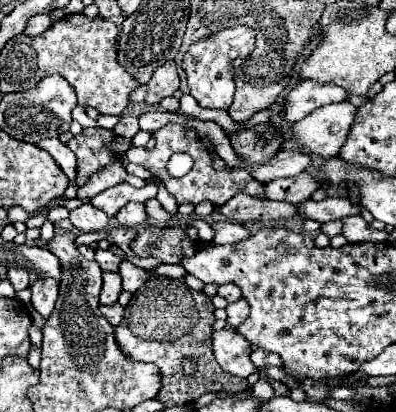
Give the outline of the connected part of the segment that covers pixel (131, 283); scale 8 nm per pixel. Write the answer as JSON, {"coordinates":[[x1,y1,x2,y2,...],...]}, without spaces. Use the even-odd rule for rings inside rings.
{"coordinates":[[121,261,119,275,123,279,123,291,129,291,129,293,135,293,149,279,149,273,145,269,135,267,129,261]]}

